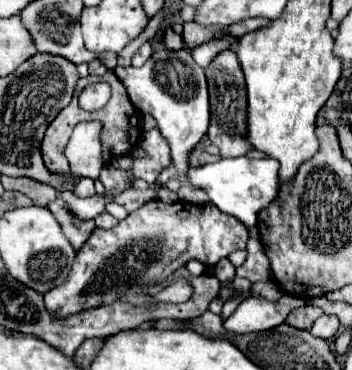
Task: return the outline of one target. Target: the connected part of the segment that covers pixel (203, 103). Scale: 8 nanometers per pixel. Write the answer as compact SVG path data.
M153 44L153 56L141 68L115 68L115 74L125 84L133 106L137 106L139 112L149 112L157 120L161 136L169 142L172 163L159 174L157 183L164 186L168 179L177 178L181 185L177 192L180 201L193 204L209 202L207 194L191 186L187 180L189 154L195 150L209 128L209 94L205 70L195 64L189 50L171 52L159 44Z

